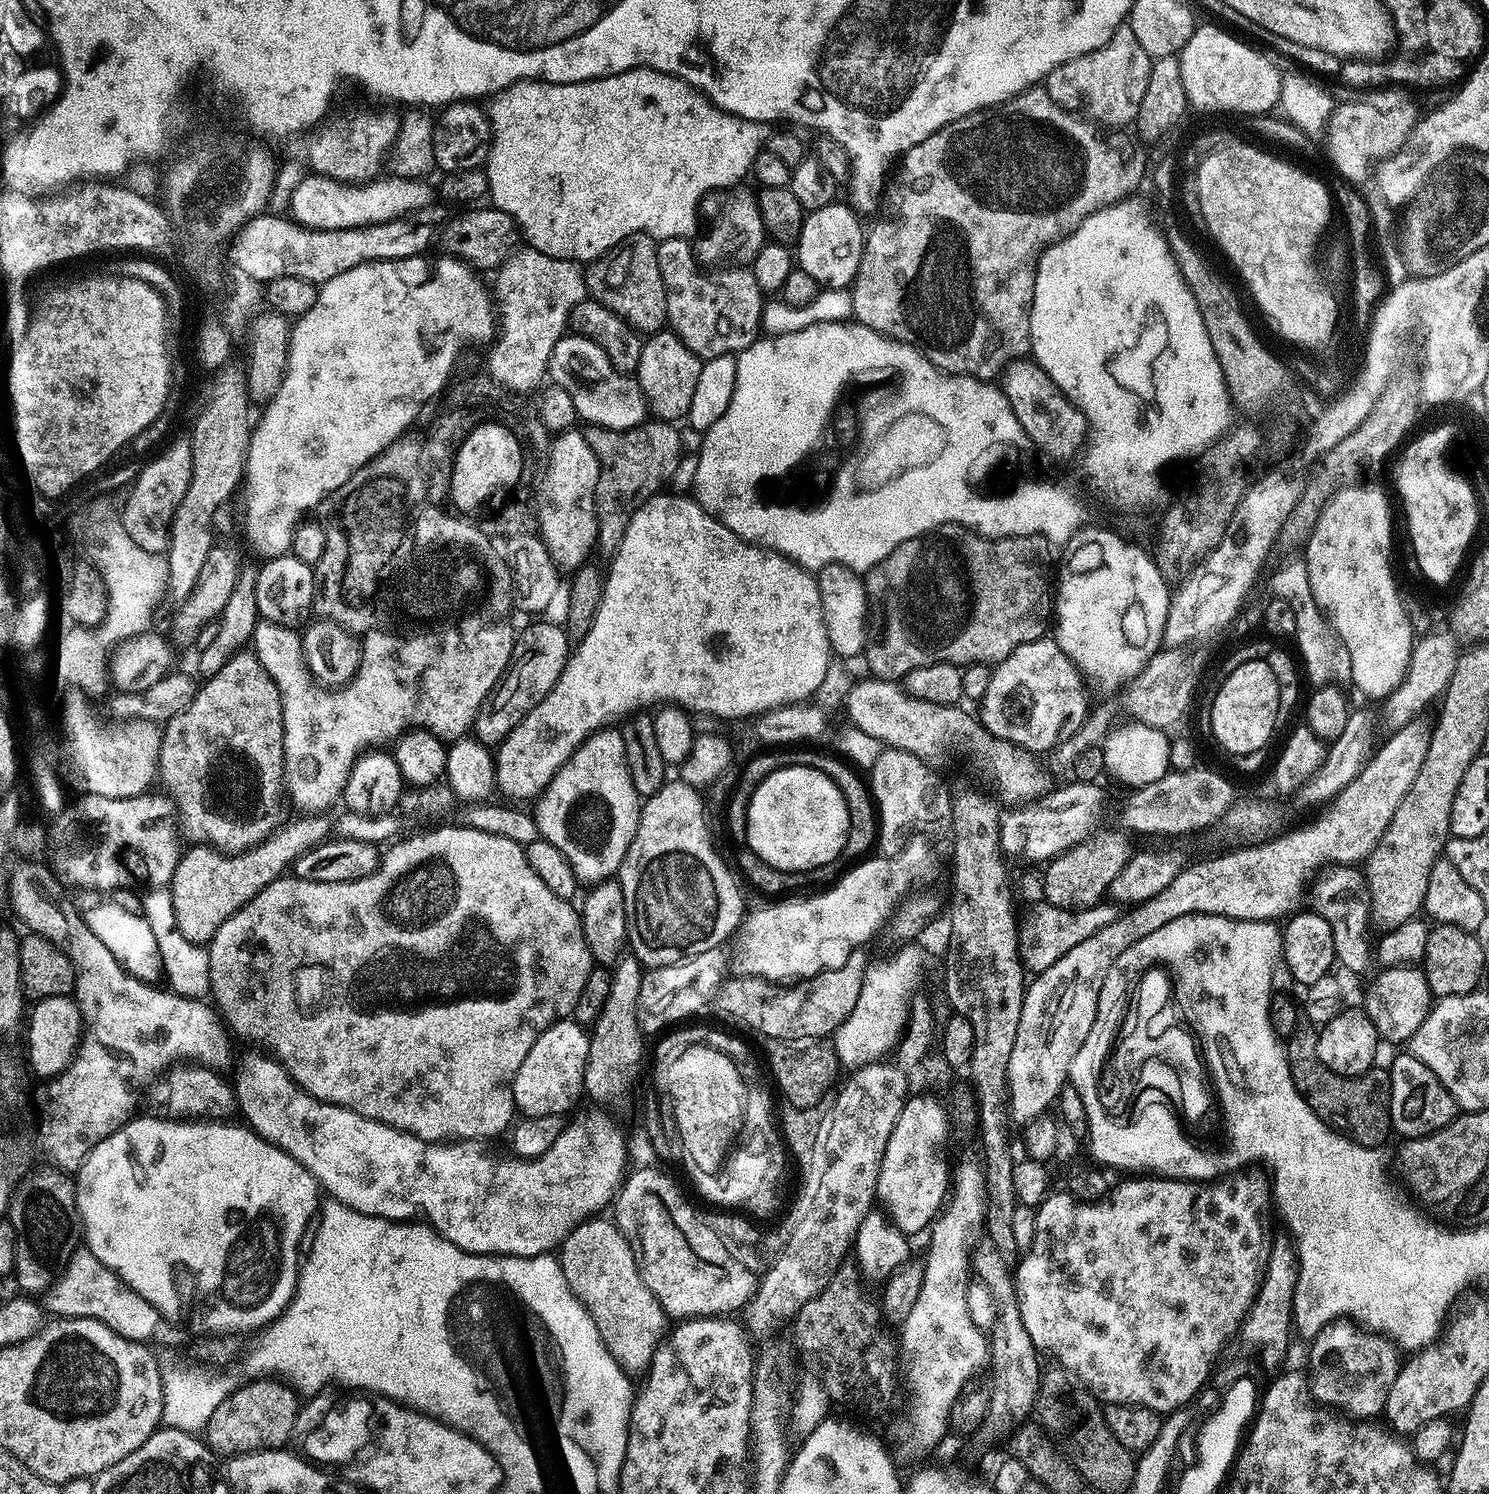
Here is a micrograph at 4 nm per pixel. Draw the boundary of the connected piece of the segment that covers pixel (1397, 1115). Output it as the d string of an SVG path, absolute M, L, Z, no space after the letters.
M1407 1050L1401 1051L1401 1056L1396 1056L1390 1063L1390 1075L1392 1077L1392 1093L1390 1094L1390 1114L1395 1135L1403 1138L1415 1138L1428 1136L1437 1132L1439 1128L1445 1128L1451 1120L1458 1115L1456 1099L1438 1082L1434 1071L1430 1070L1411 1055Z

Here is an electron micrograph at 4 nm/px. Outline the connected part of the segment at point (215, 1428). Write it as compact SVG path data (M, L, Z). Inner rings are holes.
M252 1378L249 1384L233 1387L232 1392L210 1414L207 1424L202 1429L203 1439L207 1447L216 1452L222 1452L231 1458L237 1453L256 1452L260 1449L283 1449L292 1440L294 1418L302 1407L297 1393L280 1378Z

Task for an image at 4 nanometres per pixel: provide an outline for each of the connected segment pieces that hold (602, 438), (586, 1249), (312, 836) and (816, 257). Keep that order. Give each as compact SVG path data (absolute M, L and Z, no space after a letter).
M649 419L636 428L616 430L588 426L584 437L600 460L596 487L596 535L601 545L614 550L622 542L630 520L651 496L657 495L680 464L680 432L675 423Z
M604 1218L583 1220L560 1245L558 1259L572 1292L587 1305L605 1344L621 1367L632 1374L643 1373L665 1339L670 1320L644 1281L633 1241L631 1244L624 1237L618 1225L600 1219Z
M316 814L296 815L300 816L281 823L261 844L235 854L225 854L215 847L203 846L192 848L189 852L187 849L181 855L172 875L170 891L179 929L186 934L190 943L207 945L226 918L246 906L246 902L250 902L250 898L254 898L254 894L258 894L267 884L281 879L299 856L329 839L331 832L328 831L334 828L332 820L328 821L324 816L312 816Z
M833 202L807 213L794 245L795 263L824 290L844 290L851 285L856 279L866 243L866 228L860 225L861 217L847 203L840 203Z

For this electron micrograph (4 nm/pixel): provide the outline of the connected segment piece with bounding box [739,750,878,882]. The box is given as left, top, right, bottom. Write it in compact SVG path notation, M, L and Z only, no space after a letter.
M800 750L764 751L768 752L758 753L748 765L743 765L742 771L739 773L739 777L744 779L744 784L753 784L755 788L757 788L759 784L761 784L762 781L765 780L765 778L774 770L778 770L779 768L783 768L789 764L801 764L802 766L813 768L819 772L827 772L828 777L838 786L838 790L846 802L849 821L854 825L848 829L848 841L846 842L844 849L841 850L840 857L838 857L834 862L830 862L828 864L828 872L824 872L824 876L829 876L832 882L839 880L840 877L848 871L850 862L856 862L861 858L867 857L869 853L873 851L874 845L878 840L878 813L865 777L863 780L863 778L859 776L861 773L857 771L851 763L845 762L836 754L833 754L834 756L827 756L824 752L796 752Z

